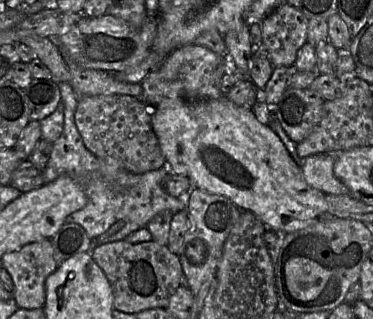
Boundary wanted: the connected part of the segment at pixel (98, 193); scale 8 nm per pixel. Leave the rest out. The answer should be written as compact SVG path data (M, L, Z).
M70 82L58 83L61 102L64 106L64 128L61 136L53 143L49 161L44 170L44 184L62 175L70 176L84 189L86 205L66 217L65 223L80 225L91 240L105 233L115 222L135 223L139 228L146 227L149 221L162 211L175 214L186 210L186 204L169 195L163 188L164 178L170 173L168 167L134 174L123 170L122 163L113 157L97 158L84 145L75 124L77 96Z

